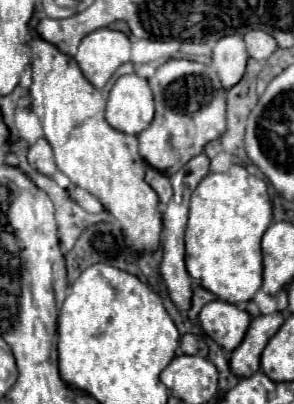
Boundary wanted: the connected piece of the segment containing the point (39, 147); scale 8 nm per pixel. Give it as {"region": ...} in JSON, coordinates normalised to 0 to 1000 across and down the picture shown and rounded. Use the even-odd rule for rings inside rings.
{"region":[[[129,344],[116,359],[102,359],[95,369],[95,403],[143,433],[177,438],[197,418],[184,403],[184,379],[177,364],[163,359],[156,344]]]}

